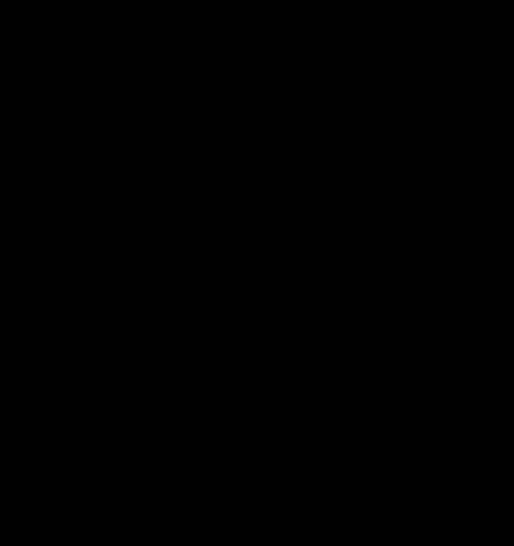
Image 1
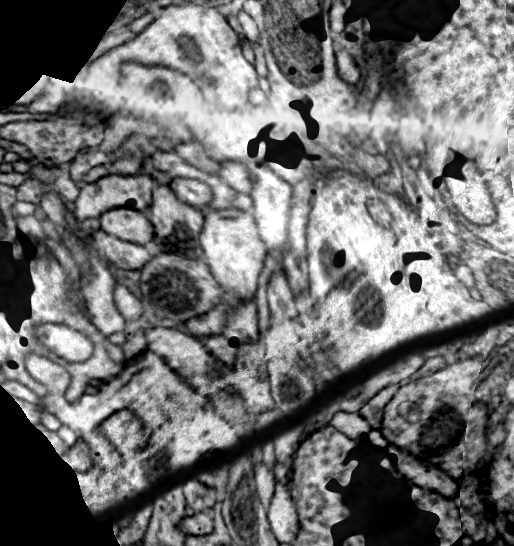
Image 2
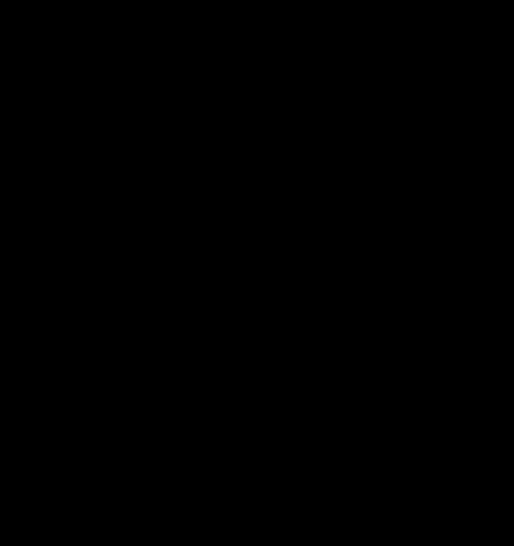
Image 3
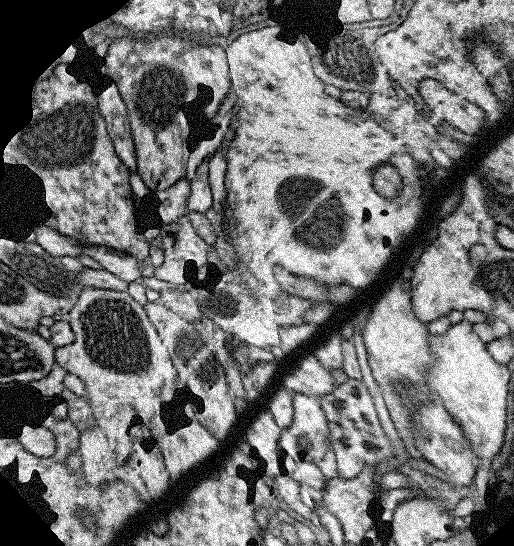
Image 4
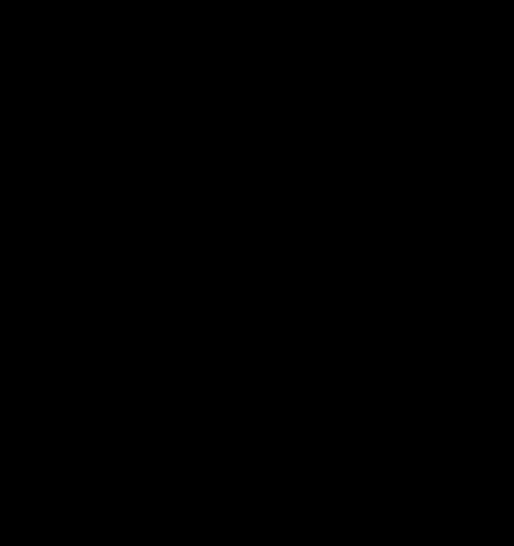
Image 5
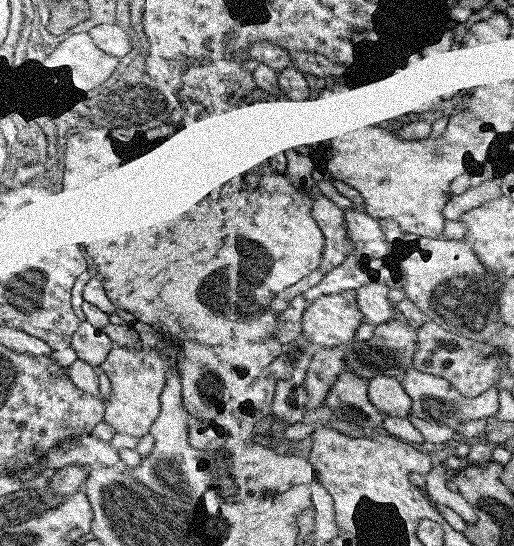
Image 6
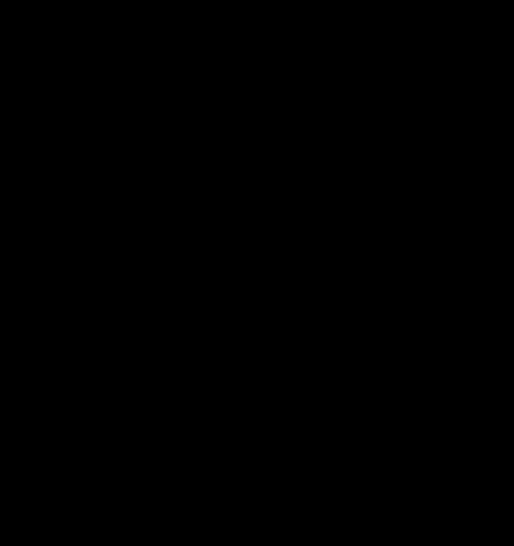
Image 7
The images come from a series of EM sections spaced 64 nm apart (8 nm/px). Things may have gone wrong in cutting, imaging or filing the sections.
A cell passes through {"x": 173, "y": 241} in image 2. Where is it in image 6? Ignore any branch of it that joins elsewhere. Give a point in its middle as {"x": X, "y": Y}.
{"x": 390, "y": 354}

